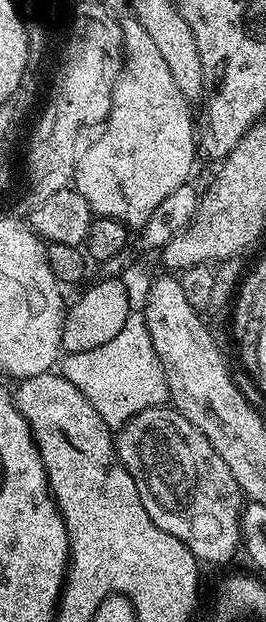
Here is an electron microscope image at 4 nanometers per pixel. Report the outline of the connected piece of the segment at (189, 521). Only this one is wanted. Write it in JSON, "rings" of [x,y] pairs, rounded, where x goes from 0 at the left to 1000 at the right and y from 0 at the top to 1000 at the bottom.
{"rings":[[[620,651],[560,654],[511,666],[444,688],[429,719],[455,746],[492,760],[523,788],[526,804],[571,841],[643,862],[665,863],[718,883],[759,907],[846,905],[910,878],[906,871],[906,818],[914,791],[883,773],[853,741],[808,728],[793,709],[733,683],[718,683],[662,656]]]}

